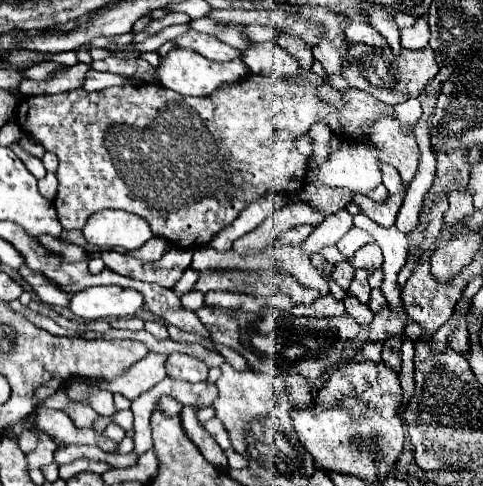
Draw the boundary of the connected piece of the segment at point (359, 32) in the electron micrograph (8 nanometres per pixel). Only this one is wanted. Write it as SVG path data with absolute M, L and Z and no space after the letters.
M346 19L346 39L350 43L366 43L366 45L372 45L372 47L382 47L386 45L386 39L382 39L382 35L370 27L368 23L362 23L362 21L352 21L352 19Z

